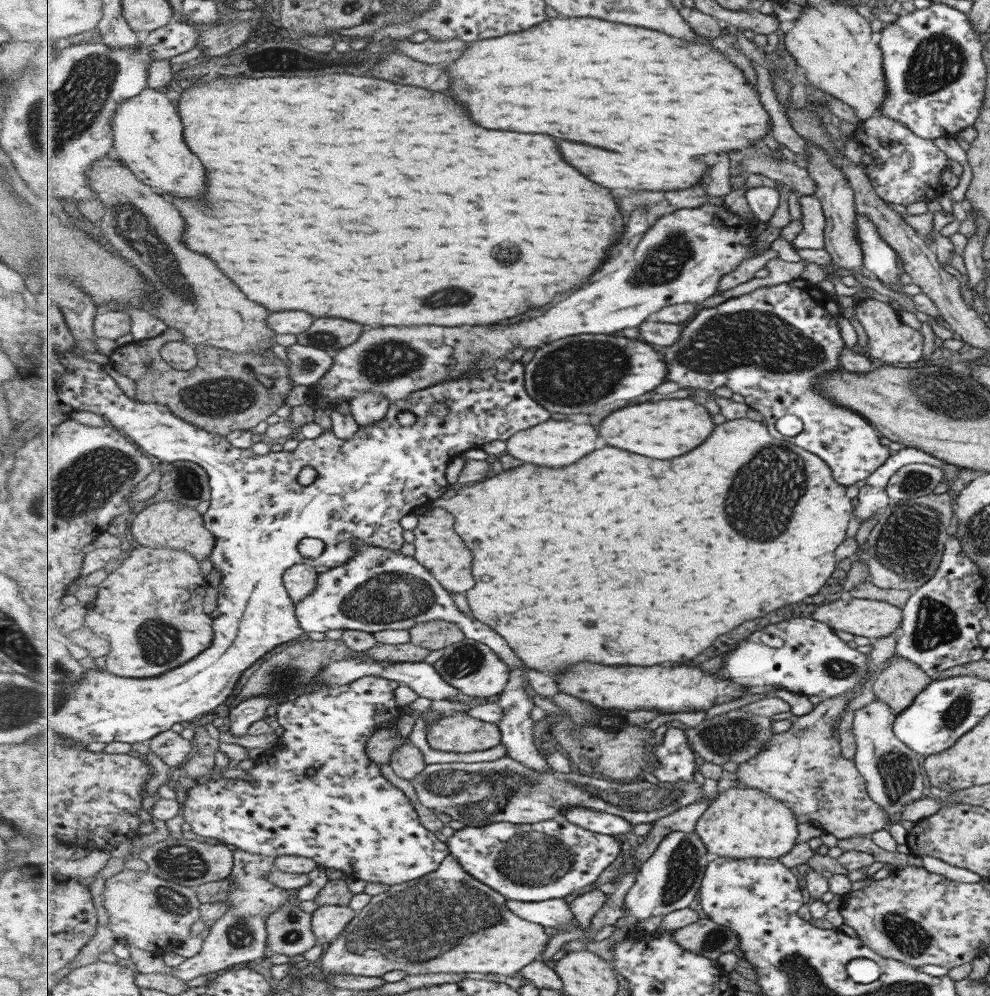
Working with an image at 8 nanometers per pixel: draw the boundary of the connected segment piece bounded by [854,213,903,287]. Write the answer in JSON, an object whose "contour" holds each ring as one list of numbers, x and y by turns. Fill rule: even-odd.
{"contour":[[856,213,856,239,863,252,864,268,881,283,903,286,899,283,901,269,896,265,896,252,879,236,875,225,865,216]]}

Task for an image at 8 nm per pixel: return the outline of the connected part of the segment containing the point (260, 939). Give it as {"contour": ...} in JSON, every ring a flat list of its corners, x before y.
{"contour":[[234,848,234,862,232,865,231,891,229,891,229,903,231,907,218,919,210,929,210,933,204,938,204,943,199,954,185,959,184,962,173,967,171,975,180,979,196,979,198,976,213,976,219,970,227,971,235,964,251,962,261,956,265,956,268,946,267,917,280,909,287,901,295,900,295,893,285,891,267,880,268,874,275,869,277,856,265,856,245,852,240,848]]}

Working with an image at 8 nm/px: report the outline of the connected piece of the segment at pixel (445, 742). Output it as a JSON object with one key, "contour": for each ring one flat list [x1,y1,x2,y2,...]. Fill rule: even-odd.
{"contour":[[467,709,444,715,430,724,427,736,431,748,449,753,468,754,502,744,499,725,473,718]]}

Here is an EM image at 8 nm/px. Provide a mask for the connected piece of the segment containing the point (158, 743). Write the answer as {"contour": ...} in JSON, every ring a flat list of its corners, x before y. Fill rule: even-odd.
{"contour":[[171,729,154,736,149,744,150,751,155,753,169,768,185,764,185,760,193,752,193,744]]}

